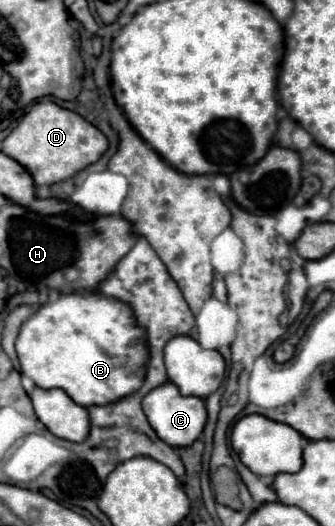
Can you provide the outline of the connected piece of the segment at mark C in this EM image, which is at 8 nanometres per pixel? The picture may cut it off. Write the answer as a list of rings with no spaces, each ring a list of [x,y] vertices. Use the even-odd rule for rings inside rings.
[[[167,381],[165,385],[159,385],[157,389],[153,389],[151,393],[145,395],[143,411],[145,411],[151,427],[159,435],[159,439],[163,439],[165,443],[169,443],[173,447],[187,447],[187,445],[195,443],[195,439],[201,435],[201,431],[207,423],[205,401],[201,397],[181,395],[177,385],[173,385],[171,381]]]

